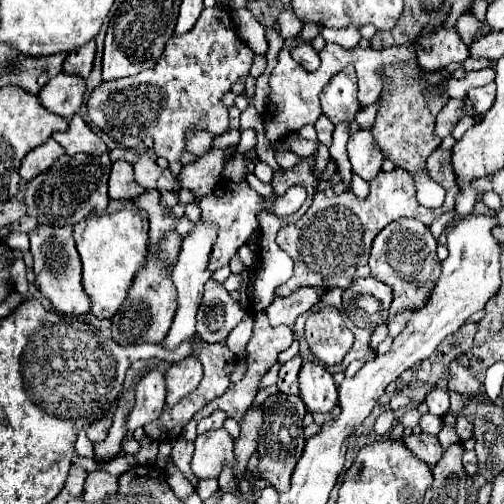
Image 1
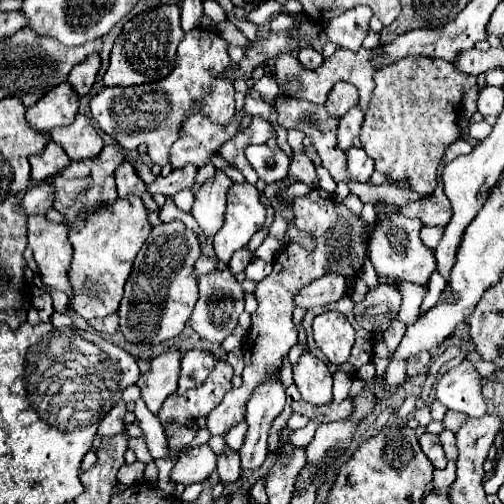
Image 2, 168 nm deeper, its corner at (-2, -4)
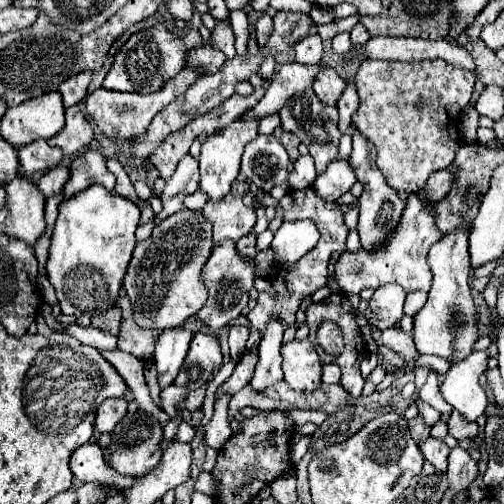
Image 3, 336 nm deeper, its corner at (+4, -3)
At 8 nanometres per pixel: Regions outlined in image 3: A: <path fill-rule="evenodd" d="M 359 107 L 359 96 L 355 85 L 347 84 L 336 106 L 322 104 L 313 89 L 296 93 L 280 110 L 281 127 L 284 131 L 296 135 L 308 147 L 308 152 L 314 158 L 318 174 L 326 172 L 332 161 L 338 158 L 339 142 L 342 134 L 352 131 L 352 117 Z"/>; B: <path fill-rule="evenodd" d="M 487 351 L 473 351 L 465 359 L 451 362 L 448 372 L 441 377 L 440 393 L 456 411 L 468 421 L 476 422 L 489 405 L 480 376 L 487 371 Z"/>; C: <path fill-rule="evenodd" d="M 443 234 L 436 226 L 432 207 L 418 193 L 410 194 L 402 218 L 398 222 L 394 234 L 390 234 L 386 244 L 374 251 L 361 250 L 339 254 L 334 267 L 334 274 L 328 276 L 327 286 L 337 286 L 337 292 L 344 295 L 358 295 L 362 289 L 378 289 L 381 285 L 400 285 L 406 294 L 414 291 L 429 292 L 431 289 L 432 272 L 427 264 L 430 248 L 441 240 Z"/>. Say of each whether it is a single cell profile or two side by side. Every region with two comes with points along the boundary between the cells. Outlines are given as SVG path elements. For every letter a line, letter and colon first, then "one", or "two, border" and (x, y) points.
A: two, border (336, 106), (338, 111), (337, 127), (343, 133)
B: one
C: one

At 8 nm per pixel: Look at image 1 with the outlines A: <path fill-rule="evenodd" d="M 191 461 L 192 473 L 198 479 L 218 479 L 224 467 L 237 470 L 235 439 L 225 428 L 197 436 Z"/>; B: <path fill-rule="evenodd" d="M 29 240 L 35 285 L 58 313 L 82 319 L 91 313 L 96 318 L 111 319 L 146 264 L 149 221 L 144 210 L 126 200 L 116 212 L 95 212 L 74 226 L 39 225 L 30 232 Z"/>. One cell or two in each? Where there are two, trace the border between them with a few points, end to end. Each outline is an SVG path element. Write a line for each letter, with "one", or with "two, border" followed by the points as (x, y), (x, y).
A: one
B: two, border (73, 226), (72, 236), (81, 262), (81, 283), (90, 300), (90, 312)

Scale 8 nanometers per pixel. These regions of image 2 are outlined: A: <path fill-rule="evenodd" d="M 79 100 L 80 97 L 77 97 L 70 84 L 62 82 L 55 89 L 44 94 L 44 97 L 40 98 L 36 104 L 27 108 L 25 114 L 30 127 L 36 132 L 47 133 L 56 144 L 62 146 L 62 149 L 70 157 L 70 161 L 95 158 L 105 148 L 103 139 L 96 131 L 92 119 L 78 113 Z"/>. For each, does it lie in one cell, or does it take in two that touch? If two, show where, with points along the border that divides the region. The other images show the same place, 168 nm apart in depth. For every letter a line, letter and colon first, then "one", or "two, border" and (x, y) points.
A: two, border (77, 112), (70, 123), (54, 127), (47, 133)

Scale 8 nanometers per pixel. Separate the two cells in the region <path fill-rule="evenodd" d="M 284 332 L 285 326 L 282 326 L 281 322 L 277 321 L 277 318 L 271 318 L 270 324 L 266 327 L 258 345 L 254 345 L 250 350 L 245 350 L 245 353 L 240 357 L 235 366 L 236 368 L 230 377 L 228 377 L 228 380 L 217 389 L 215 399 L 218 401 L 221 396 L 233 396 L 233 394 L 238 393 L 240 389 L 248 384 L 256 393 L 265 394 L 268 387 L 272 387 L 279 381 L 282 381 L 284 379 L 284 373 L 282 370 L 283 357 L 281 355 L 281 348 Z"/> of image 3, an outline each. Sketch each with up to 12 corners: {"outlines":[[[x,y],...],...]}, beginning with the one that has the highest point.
{"outlines":[[[277,318],[258,342],[259,361],[249,381],[256,393],[284,379],[285,326]],[[258,345],[240,357],[215,399],[233,396],[254,376]]]}

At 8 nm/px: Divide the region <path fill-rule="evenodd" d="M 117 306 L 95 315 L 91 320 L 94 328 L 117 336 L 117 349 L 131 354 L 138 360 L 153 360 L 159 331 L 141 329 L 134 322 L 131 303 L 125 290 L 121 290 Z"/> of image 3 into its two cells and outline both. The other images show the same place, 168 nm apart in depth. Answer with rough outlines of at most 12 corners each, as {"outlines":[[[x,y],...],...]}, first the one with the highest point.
{"outlines":[[[121,290],[122,322],[117,349],[138,360],[153,360],[159,331],[134,322],[131,303]],[[118,305],[95,315],[94,328],[118,336],[122,322]]]}

